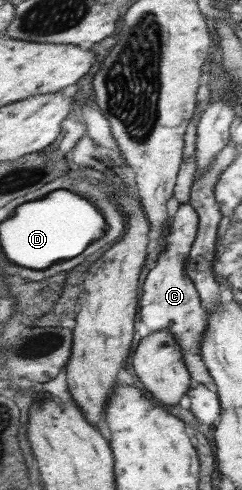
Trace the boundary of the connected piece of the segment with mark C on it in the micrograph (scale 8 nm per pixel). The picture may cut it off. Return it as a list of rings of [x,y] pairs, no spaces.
[[[190,203],[175,205],[174,222],[170,226],[170,234],[166,236],[166,250],[154,268],[148,269],[143,280],[142,316],[140,321],[146,324],[151,332],[170,330],[172,336],[182,344],[186,364],[189,365],[194,383],[206,384],[212,392],[218,392],[214,377],[202,359],[202,340],[205,339],[209,327],[209,312],[201,300],[197,285],[187,272],[190,252],[198,238],[201,217],[197,209]]]

